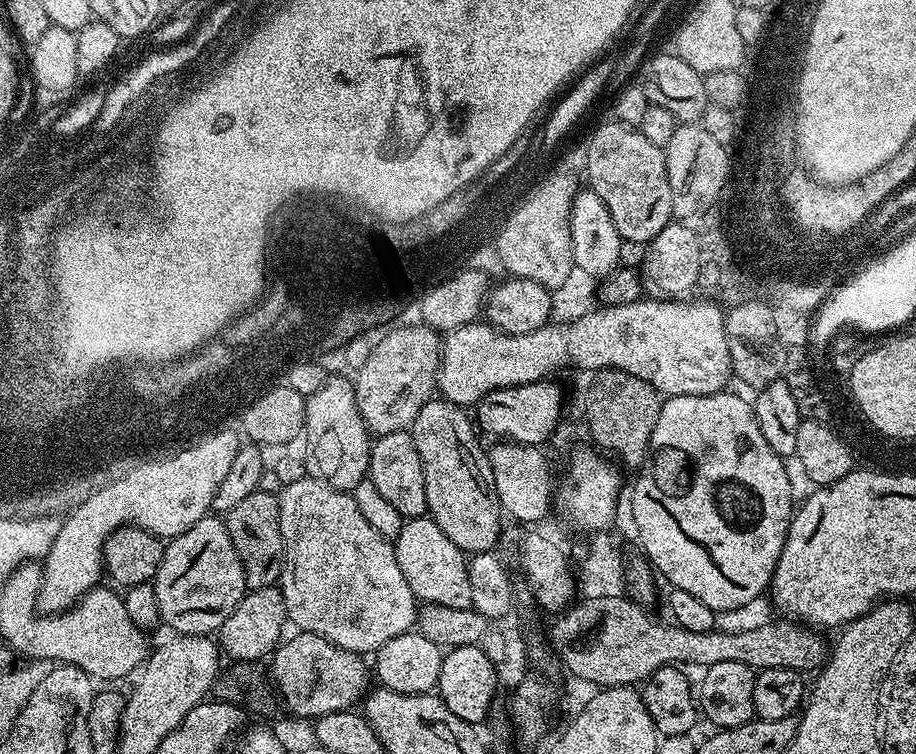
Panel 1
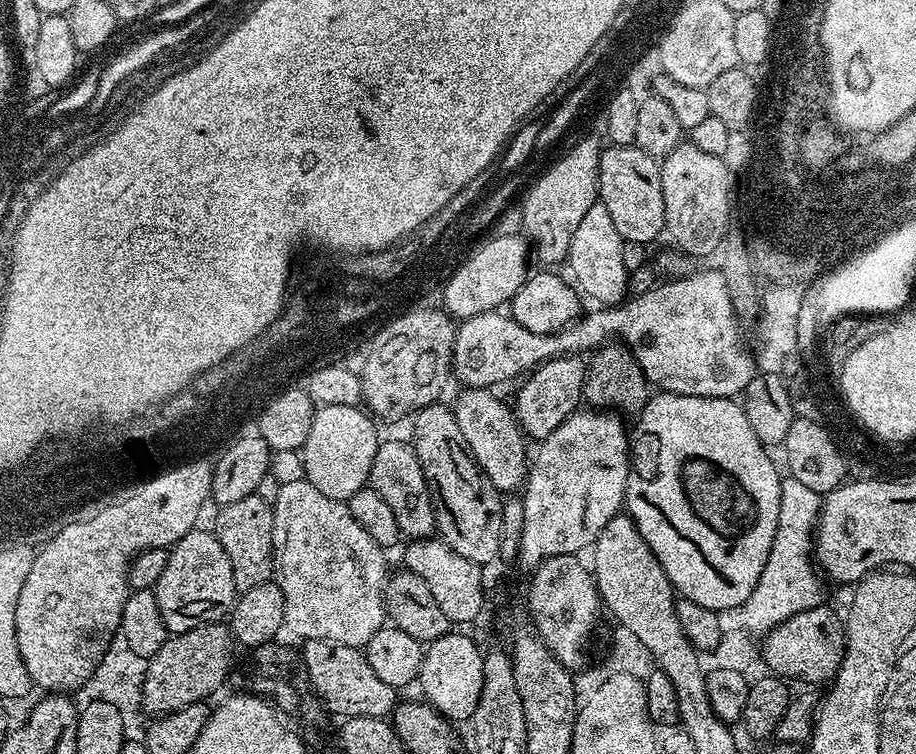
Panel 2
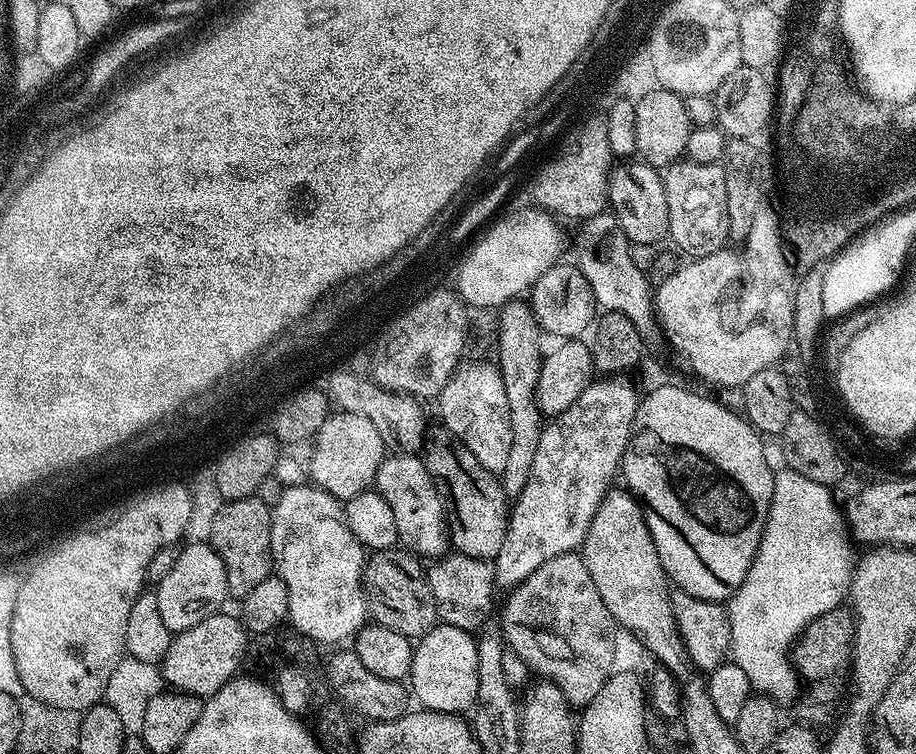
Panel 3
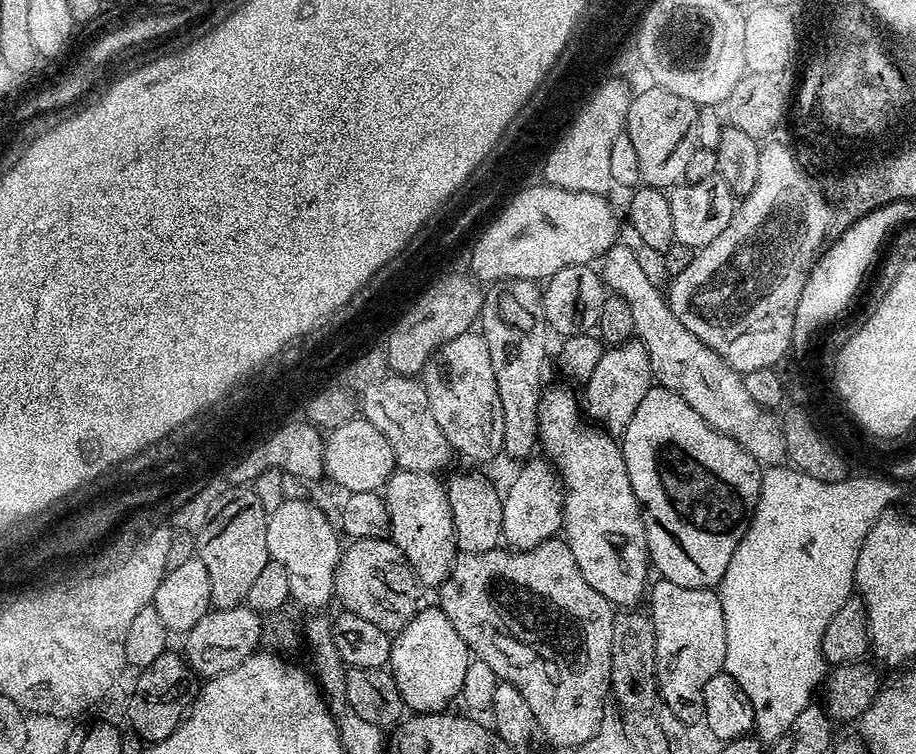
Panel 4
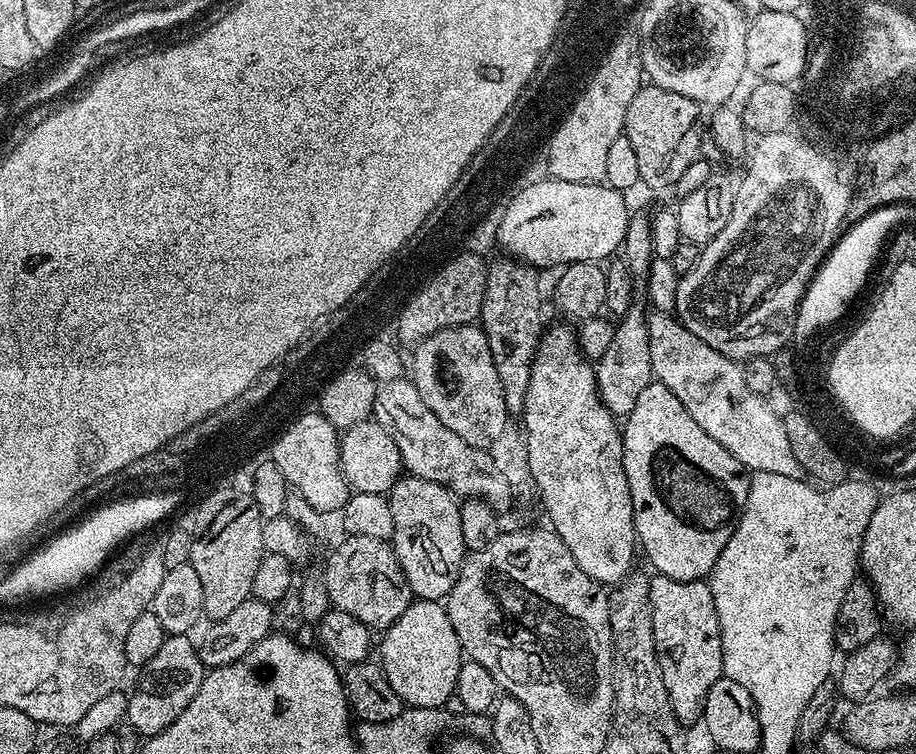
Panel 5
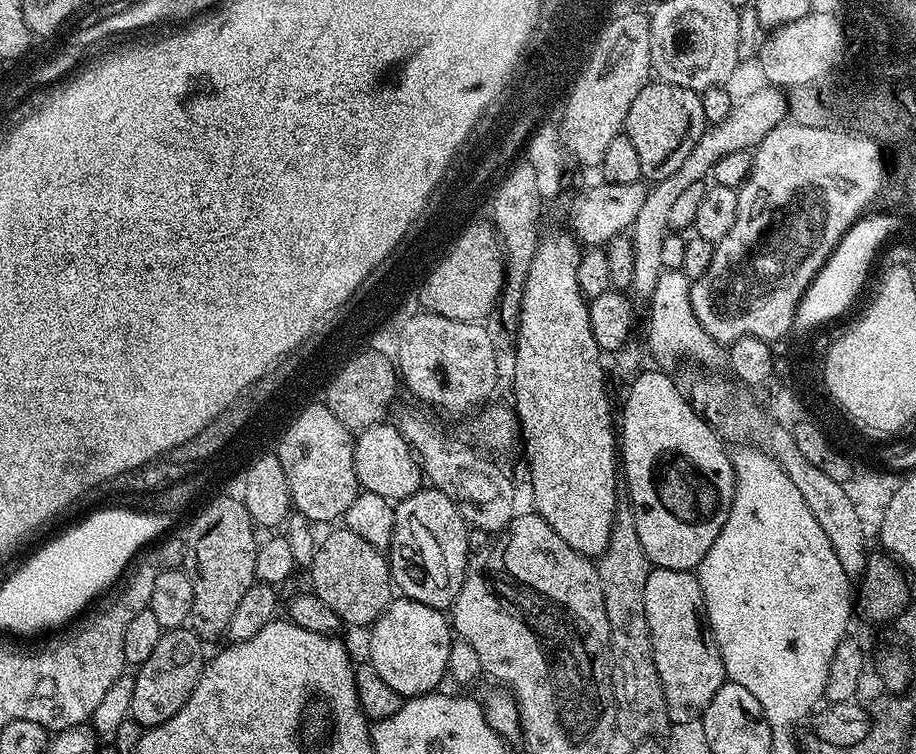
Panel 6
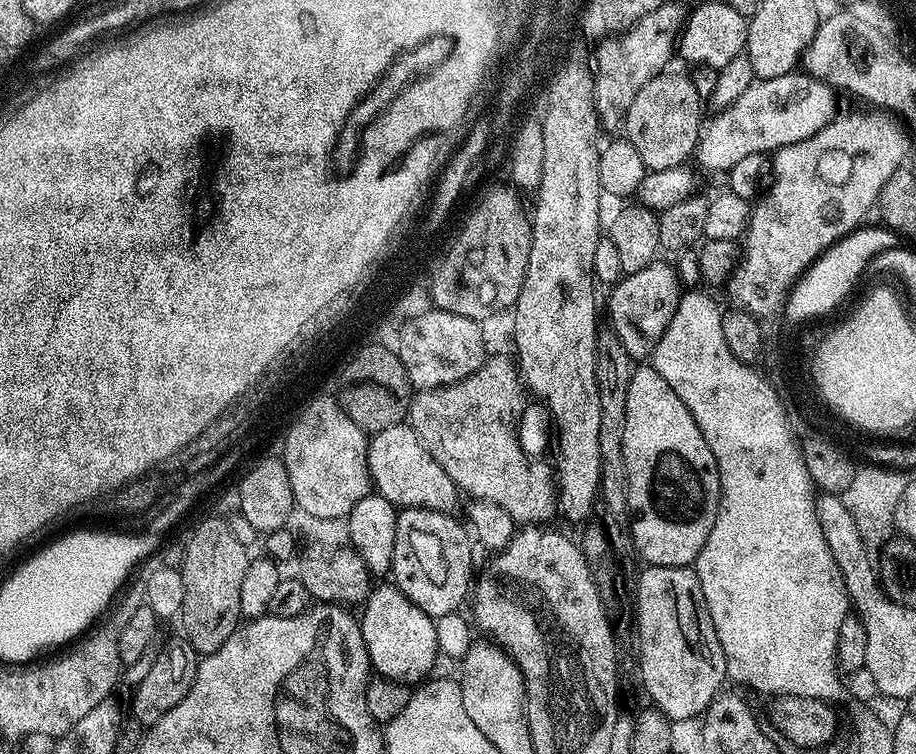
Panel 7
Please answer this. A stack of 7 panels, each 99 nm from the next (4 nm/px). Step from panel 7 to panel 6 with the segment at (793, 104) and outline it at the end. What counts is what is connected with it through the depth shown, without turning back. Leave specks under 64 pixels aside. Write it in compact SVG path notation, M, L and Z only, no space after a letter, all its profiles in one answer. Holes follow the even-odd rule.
M763 86L752 92L744 101L737 103L729 116L718 124L711 125L698 138L698 146L686 157L686 162L670 174L670 178L655 181L647 189L642 206L634 218L630 235L634 246L634 278L632 279L631 295L641 302L647 301L654 294L654 286L658 286L658 278L665 271L662 266L662 242L670 234L668 211L673 202L694 182L704 180L712 168L723 156L734 154L735 151L749 151L760 144L766 134L770 134L779 124L785 123L789 115L788 97L779 87Z

